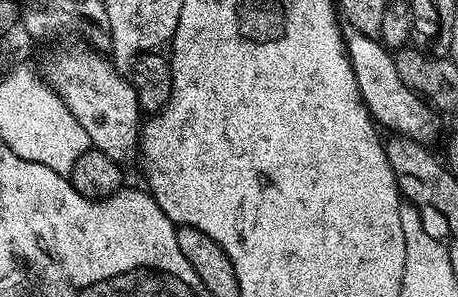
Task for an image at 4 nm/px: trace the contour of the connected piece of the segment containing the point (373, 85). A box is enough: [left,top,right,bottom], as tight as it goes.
[342,25,439,145]

